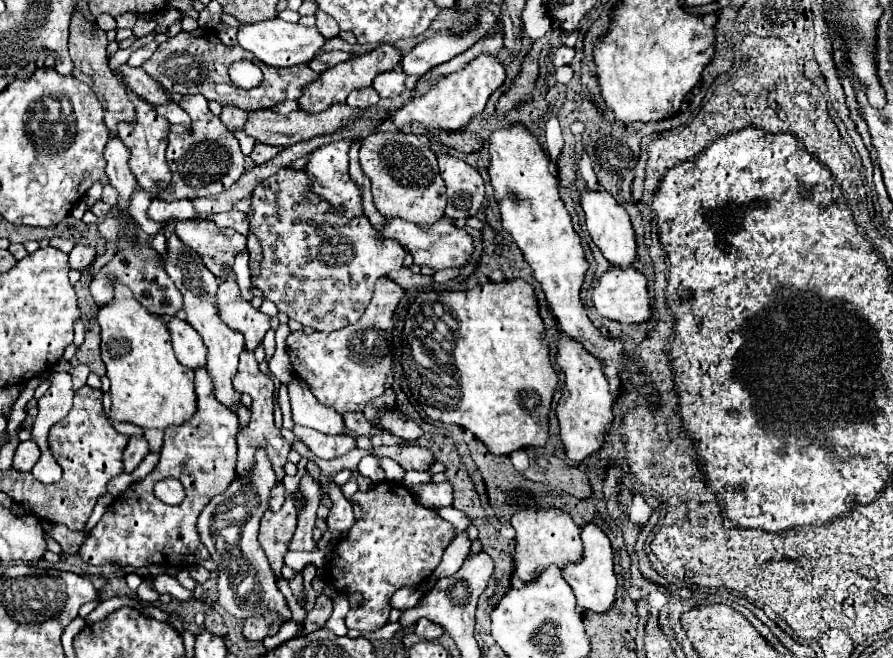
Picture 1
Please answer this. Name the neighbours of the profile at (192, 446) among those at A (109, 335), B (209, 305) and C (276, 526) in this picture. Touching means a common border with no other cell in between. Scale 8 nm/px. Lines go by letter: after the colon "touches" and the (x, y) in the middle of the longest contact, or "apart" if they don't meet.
A: touches (196, 405)
B: touches (217, 399)
C: apart

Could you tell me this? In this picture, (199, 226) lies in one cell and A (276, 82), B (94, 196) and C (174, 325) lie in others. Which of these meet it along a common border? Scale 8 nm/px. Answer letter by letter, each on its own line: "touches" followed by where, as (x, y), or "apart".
A: apart
B: apart
C: apart

